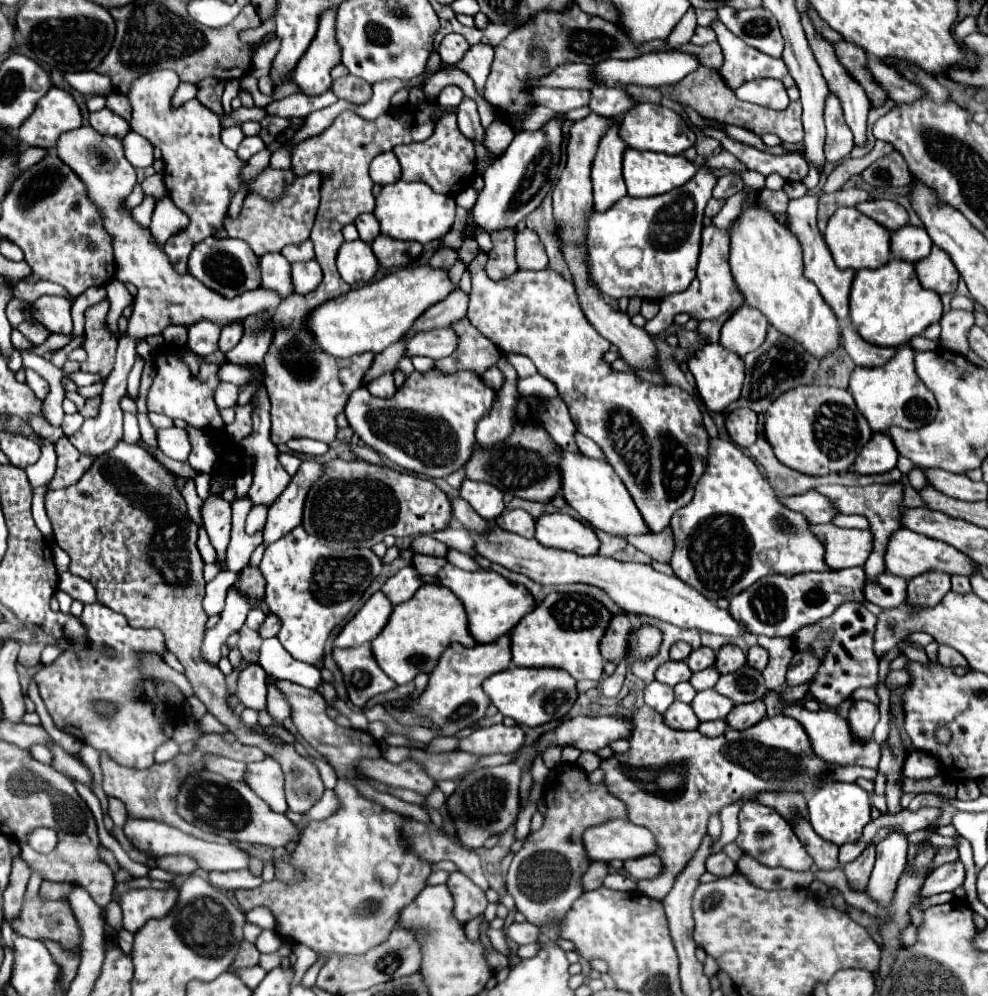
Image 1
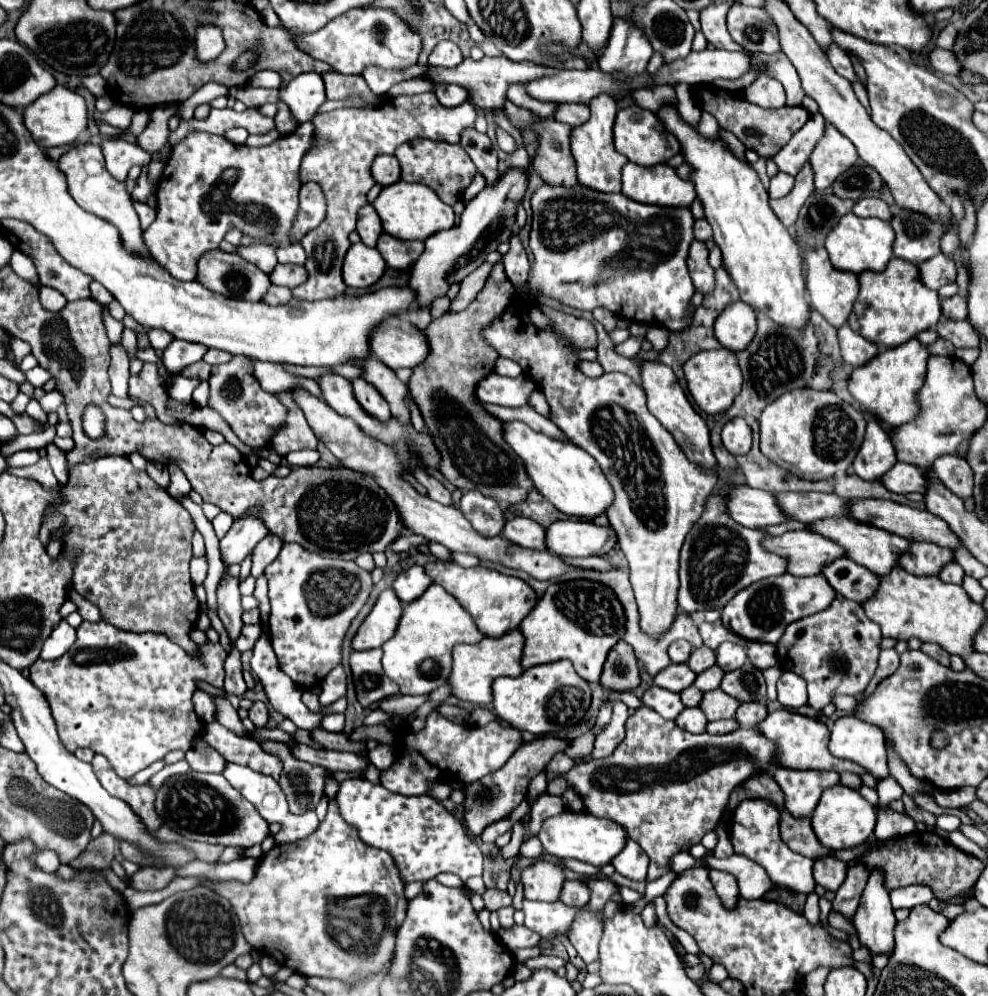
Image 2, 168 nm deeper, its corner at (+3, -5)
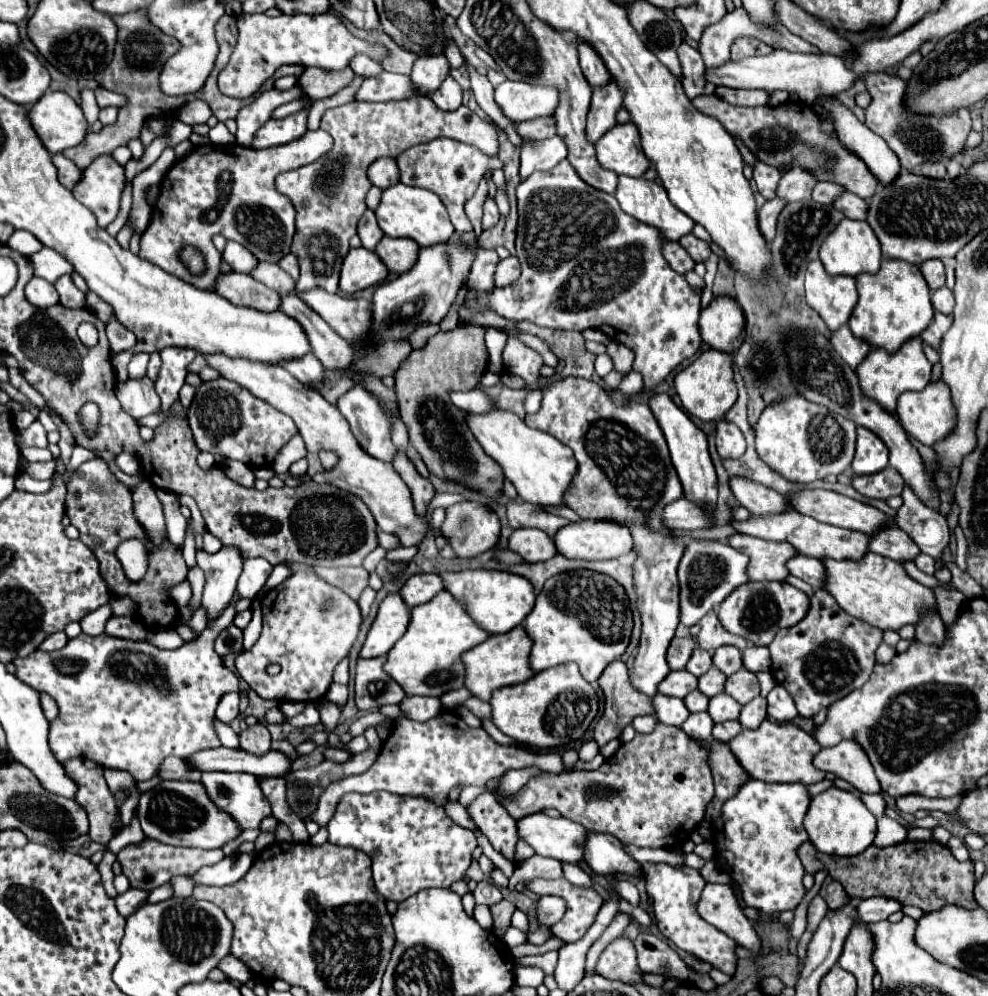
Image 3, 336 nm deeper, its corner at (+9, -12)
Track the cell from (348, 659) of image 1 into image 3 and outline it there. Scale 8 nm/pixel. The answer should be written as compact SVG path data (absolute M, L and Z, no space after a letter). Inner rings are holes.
M386 655L374 659L358 659L356 665L356 705L362 711L380 709L388 703L400 703L404 689L382 669Z

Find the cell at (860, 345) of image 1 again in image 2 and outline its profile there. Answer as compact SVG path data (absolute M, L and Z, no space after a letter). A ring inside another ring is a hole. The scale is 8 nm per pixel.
M844 324L838 330L838 340L840 340L840 350L842 350L842 360L854 368L864 366L866 362L876 358L876 354L880 352L880 348L876 344L872 344L866 338L862 338L860 334L856 334L848 324Z

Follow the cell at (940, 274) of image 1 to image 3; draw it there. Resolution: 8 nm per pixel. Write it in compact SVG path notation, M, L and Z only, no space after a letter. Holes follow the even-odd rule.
M934 259L934 261L926 261L920 265L920 271L928 283L930 289L940 289L944 287L944 281L946 281L946 275L944 275L944 265L940 259Z

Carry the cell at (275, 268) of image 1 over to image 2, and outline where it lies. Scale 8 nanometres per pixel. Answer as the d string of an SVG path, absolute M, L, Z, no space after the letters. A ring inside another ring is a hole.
M250 246L250 248L238 248L240 256L244 256L246 260L250 260L252 264L256 264L264 274L272 274L272 270L276 268L278 260L276 260L276 254L270 246Z

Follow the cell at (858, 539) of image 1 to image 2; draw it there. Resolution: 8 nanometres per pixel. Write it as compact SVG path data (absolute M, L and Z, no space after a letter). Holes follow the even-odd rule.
M812 530L786 532L782 536L770 536L764 542L768 552L788 558L788 572L794 576L816 576L828 562L844 558L846 550L836 542L816 534Z

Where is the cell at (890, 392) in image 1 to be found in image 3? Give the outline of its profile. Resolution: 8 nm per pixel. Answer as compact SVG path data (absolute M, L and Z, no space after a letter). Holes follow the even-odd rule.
M912 337L910 341L906 341L906 345L902 345L896 353L888 353L884 349L872 349L866 361L862 361L862 365L858 365L856 369L864 395L876 399L886 411L896 409L896 399L900 393L922 391L930 383L930 371L932 371L932 365L928 363L922 351L920 337Z

